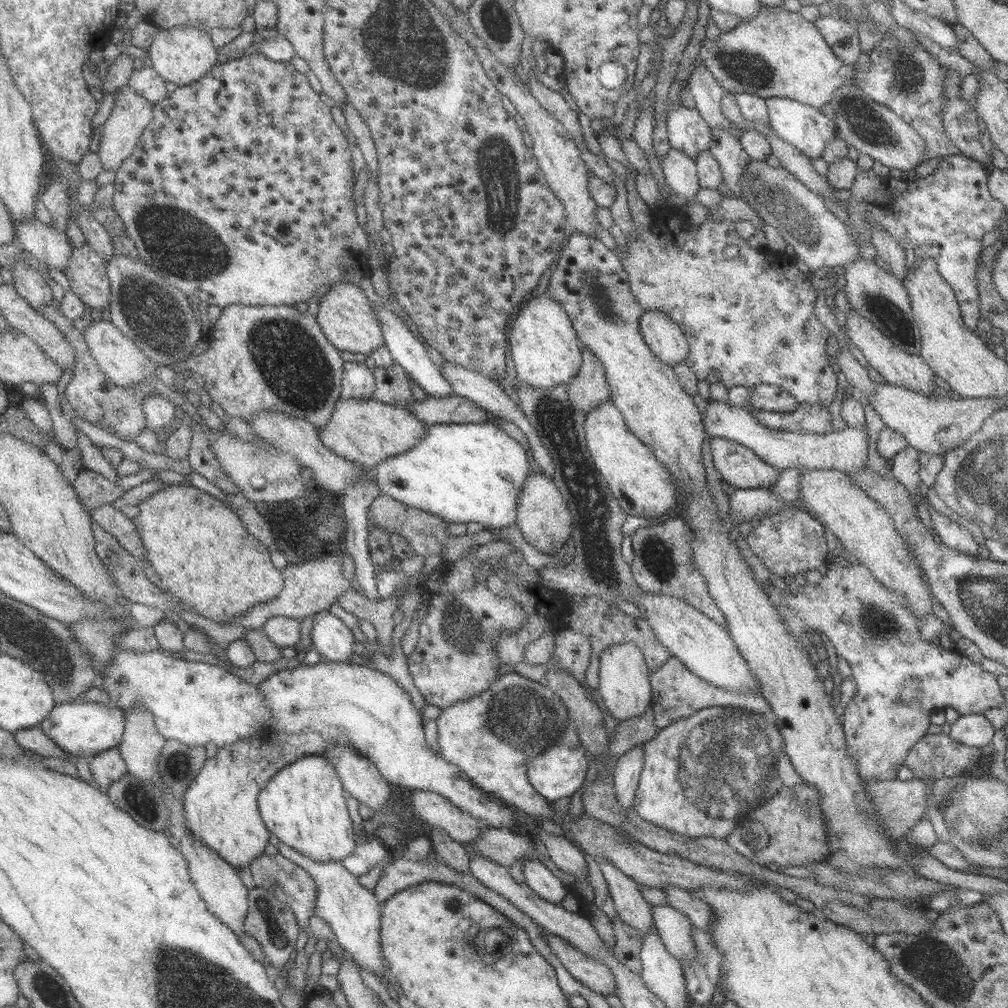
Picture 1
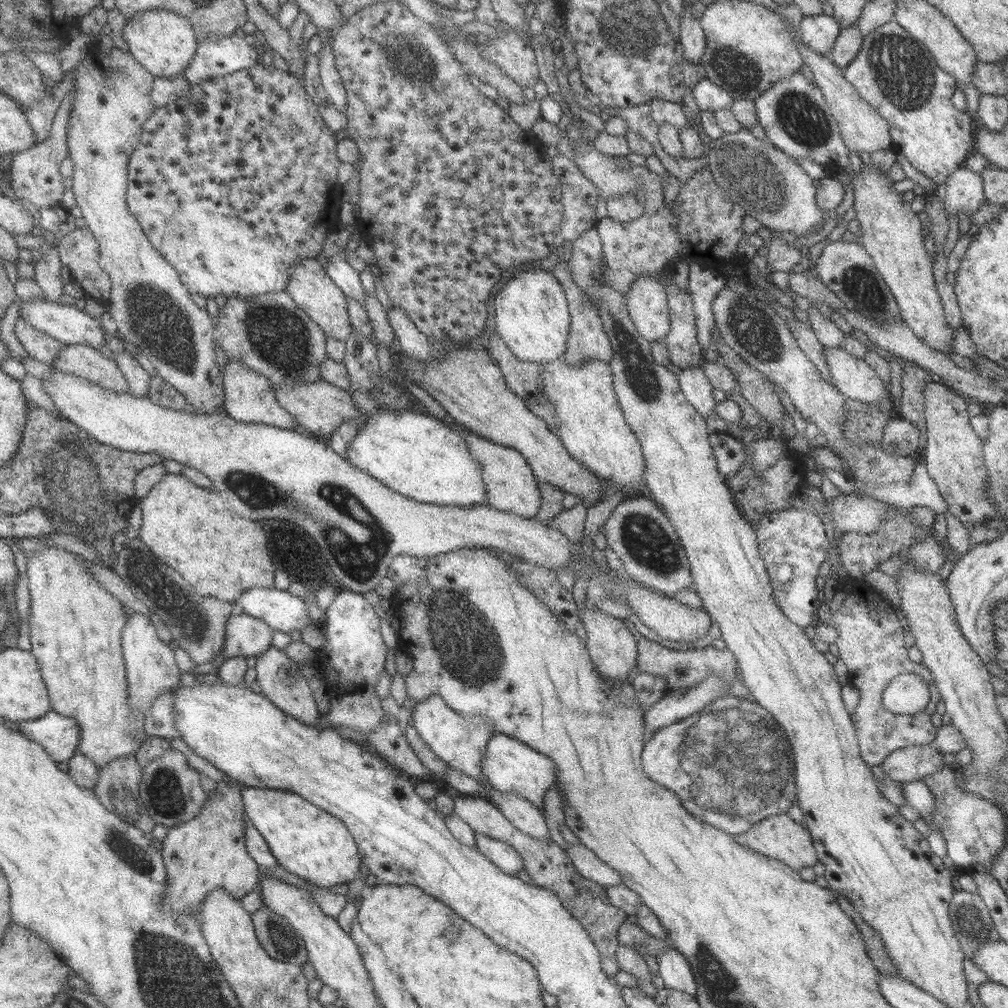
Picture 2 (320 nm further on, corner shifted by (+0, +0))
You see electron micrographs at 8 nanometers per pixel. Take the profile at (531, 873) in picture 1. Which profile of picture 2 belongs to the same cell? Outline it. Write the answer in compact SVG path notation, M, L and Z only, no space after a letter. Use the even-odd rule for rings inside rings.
M476 833L475 839L477 850L496 864L502 872L517 875L520 870L524 869L520 852L512 845L482 833Z

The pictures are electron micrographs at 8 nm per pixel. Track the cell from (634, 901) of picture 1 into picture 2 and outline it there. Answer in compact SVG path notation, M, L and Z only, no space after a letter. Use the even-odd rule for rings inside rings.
M675 948L661 952L659 958L651 962L665 982L665 988L697 996L696 979L689 960Z

